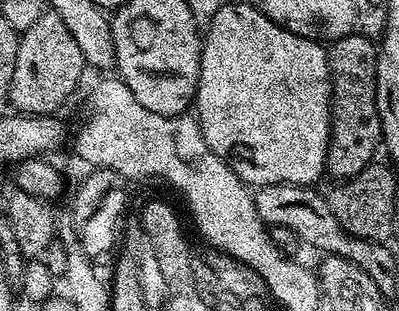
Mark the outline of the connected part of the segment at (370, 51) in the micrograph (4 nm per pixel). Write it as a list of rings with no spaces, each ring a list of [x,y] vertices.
[[[349,29],[336,35],[327,44],[328,64],[330,65],[330,85],[332,86],[332,128],[328,138],[328,156],[324,162],[327,174],[333,175],[333,180],[343,181],[362,173],[369,163],[377,158],[376,150],[382,147],[380,134],[380,118],[376,108],[374,93],[374,49],[373,40],[367,39],[361,31]]]

